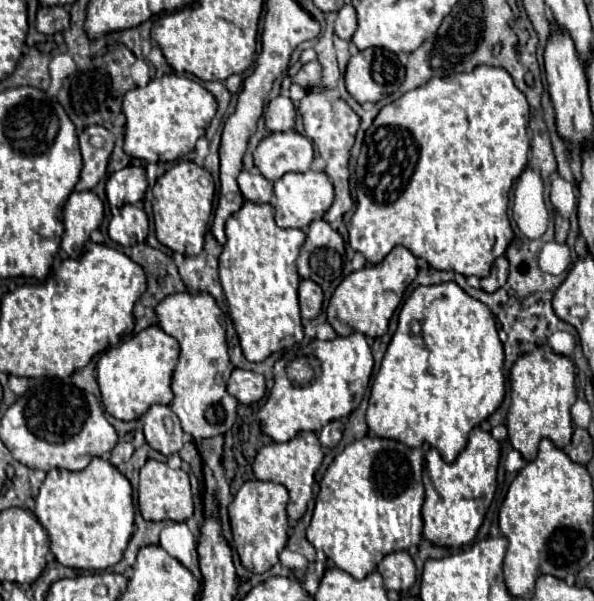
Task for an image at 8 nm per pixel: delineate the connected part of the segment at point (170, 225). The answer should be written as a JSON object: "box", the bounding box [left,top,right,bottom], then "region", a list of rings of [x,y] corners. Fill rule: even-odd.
{"box":[153,161,215,257],"region":[[[181,161],[159,177],[153,187],[153,221],[159,243],[171,251],[183,253],[185,257],[197,257],[203,251],[214,195],[215,185],[211,174],[191,161]]]}

